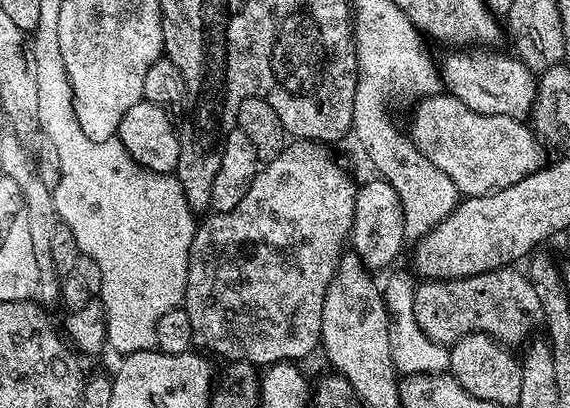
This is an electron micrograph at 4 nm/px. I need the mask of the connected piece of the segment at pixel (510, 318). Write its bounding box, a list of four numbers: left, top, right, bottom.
[413,267,542,346]

